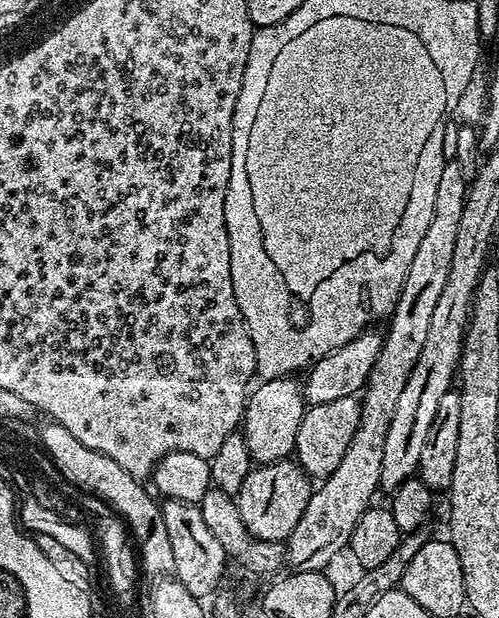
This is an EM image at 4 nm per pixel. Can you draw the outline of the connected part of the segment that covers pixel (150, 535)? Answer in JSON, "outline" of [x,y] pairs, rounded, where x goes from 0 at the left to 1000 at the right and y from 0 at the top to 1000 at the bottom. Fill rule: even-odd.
{"outline":[[[110,684],[88,686],[96,688],[82,691],[80,712],[76,712],[88,733],[102,741],[114,762],[138,783],[200,806],[232,837],[248,845],[277,883],[279,919],[287,926],[291,921],[297,927],[321,927],[313,930],[343,929],[349,917],[349,890],[341,885],[341,866],[333,866],[333,843],[325,840],[325,817],[293,790],[291,780],[261,769],[261,762],[244,762],[244,756],[236,756],[228,743],[172,723],[172,717],[156,717],[156,710],[148,710],[148,704],[132,697],[132,691]]]}

